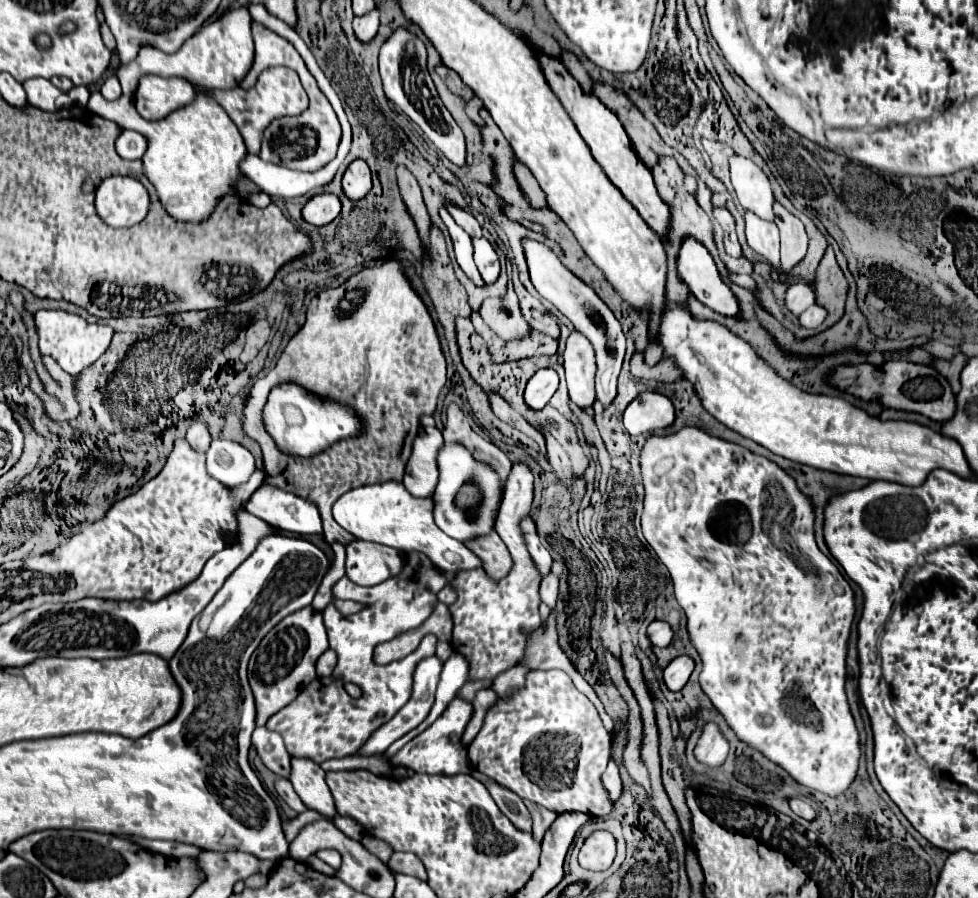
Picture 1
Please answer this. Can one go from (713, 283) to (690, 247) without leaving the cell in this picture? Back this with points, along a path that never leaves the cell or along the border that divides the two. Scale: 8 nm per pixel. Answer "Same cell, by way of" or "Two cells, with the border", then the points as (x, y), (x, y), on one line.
Same cell, by way of (699, 265)

